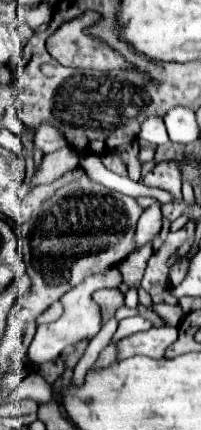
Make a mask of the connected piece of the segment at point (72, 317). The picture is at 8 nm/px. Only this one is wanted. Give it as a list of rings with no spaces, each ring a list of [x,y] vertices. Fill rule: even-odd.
[[[114,266],[114,270],[110,270],[108,274],[94,274],[94,276],[88,276],[80,286],[74,286],[68,294],[64,294],[60,300],[62,300],[62,306],[64,306],[64,312],[62,316],[52,322],[52,324],[42,324],[38,326],[36,330],[36,336],[30,344],[30,350],[28,350],[28,360],[32,364],[44,364],[44,362],[50,362],[50,360],[56,360],[64,348],[68,346],[74,346],[78,344],[80,340],[90,340],[94,338],[100,328],[102,328],[102,320],[100,320],[100,308],[98,304],[92,300],[92,292],[100,290],[100,288],[118,288],[122,284],[122,278],[120,278],[120,272],[118,268]]]

